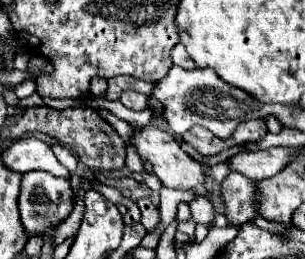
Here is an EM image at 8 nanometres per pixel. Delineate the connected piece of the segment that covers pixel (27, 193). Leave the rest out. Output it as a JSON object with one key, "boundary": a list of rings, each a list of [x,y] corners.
{"boundary":[[[29,172],[29,174],[21,176],[19,216],[21,216],[21,224],[23,224],[27,234],[45,232],[53,224],[65,220],[71,210],[73,210],[73,206],[71,206],[71,186],[69,186],[67,178],[57,178],[53,174],[45,174],[45,172]]]}

